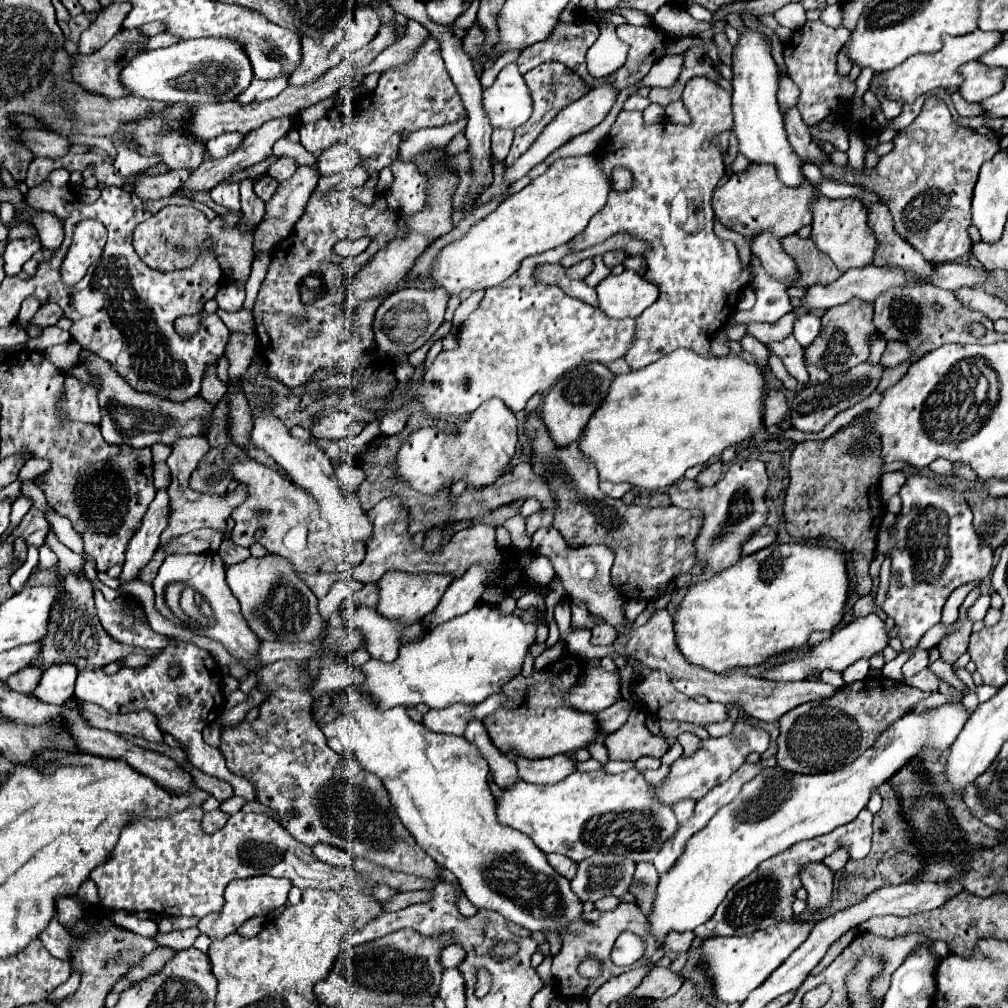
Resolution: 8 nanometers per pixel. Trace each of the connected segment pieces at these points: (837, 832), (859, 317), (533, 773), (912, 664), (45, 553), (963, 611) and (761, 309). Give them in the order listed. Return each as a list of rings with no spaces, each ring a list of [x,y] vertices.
[[[865,808],[863,812],[859,812],[859,816],[849,822],[843,824],[839,828],[835,828],[829,834],[817,836],[813,840],[803,840],[791,848],[787,848],[785,852],[761,862],[755,872],[751,872],[747,878],[743,878],[741,882],[737,882],[731,892],[727,894],[727,898],[719,904],[717,912],[713,914],[713,918],[695,928],[695,934],[699,938],[711,938],[711,936],[743,936],[749,934],[749,928],[755,926],[755,930],[763,928],[763,926],[771,926],[771,924],[779,924],[779,922],[791,922],[795,920],[791,904],[797,900],[795,892],[803,886],[801,878],[799,878],[799,870],[803,868],[803,864],[811,864],[811,862],[821,862],[825,856],[831,855],[831,852],[839,850],[839,848],[847,848],[849,858],[853,860],[861,860],[869,854],[871,850],[871,828],[873,816],[869,814],[869,810]]]
[[[851,300],[843,306],[835,306],[827,310],[823,316],[823,326],[819,336],[811,346],[805,348],[805,362],[811,362],[823,370],[827,370],[831,376],[843,374],[851,370],[853,366],[861,364],[869,356],[869,334],[875,332],[873,324],[873,304],[867,304],[863,300]]]
[[[559,754],[541,760],[527,760],[527,758],[513,758],[513,760],[519,768],[519,778],[531,784],[555,784],[573,774],[577,764],[577,760],[569,754]]]
[[[913,474],[907,478],[905,486],[899,492],[903,500],[903,510],[897,516],[897,524],[891,532],[885,528],[879,528],[877,534],[877,550],[883,554],[891,556],[891,580],[889,580],[889,590],[885,594],[885,602],[881,610],[895,620],[895,626],[899,628],[899,640],[903,646],[903,652],[909,652],[909,660],[903,664],[903,676],[911,678],[913,674],[921,672],[927,664],[927,650],[917,648],[919,640],[923,634],[935,626],[941,620],[941,610],[951,596],[951,592],[967,582],[973,580],[983,580],[991,568],[993,568],[993,552],[991,548],[977,536],[973,528],[973,514],[971,508],[967,506],[963,494],[959,494],[953,488],[943,488],[935,480]]]
[[[45,545],[39,548],[38,570],[51,568],[55,566],[57,562],[58,558],[50,548]]]
[[[979,588],[977,591],[971,591],[969,596],[965,598],[965,602],[959,606],[959,624],[961,628],[953,634],[949,634],[937,648],[939,648],[939,654],[941,654],[941,660],[947,662],[947,664],[953,664],[963,652],[967,652],[967,646],[969,646],[969,636],[971,636],[971,626],[973,622],[967,618],[967,610],[975,604],[975,600],[981,596]]]
[[[751,266],[751,284],[757,286],[755,308],[749,312],[735,312],[729,320],[729,324],[739,324],[739,322],[747,322],[747,320],[773,322],[773,320],[779,320],[781,316],[785,316],[787,312],[795,312],[785,286],[775,282],[775,278],[771,278],[761,266]]]

